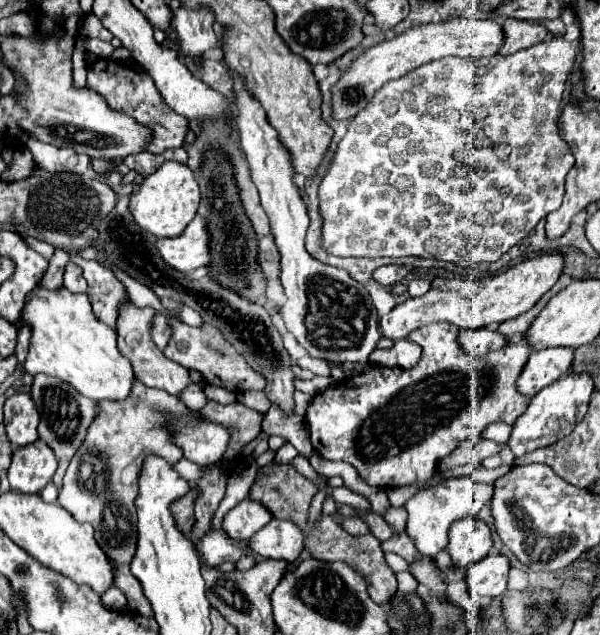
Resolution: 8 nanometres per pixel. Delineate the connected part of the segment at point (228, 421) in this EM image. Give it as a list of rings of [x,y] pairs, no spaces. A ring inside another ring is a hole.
[[[208,402],[208,406],[202,408],[202,415],[213,422],[230,428],[230,452],[226,452],[224,460],[238,460],[240,448],[248,444],[262,426],[262,414],[258,410],[252,410],[240,402],[222,406],[218,402]]]

